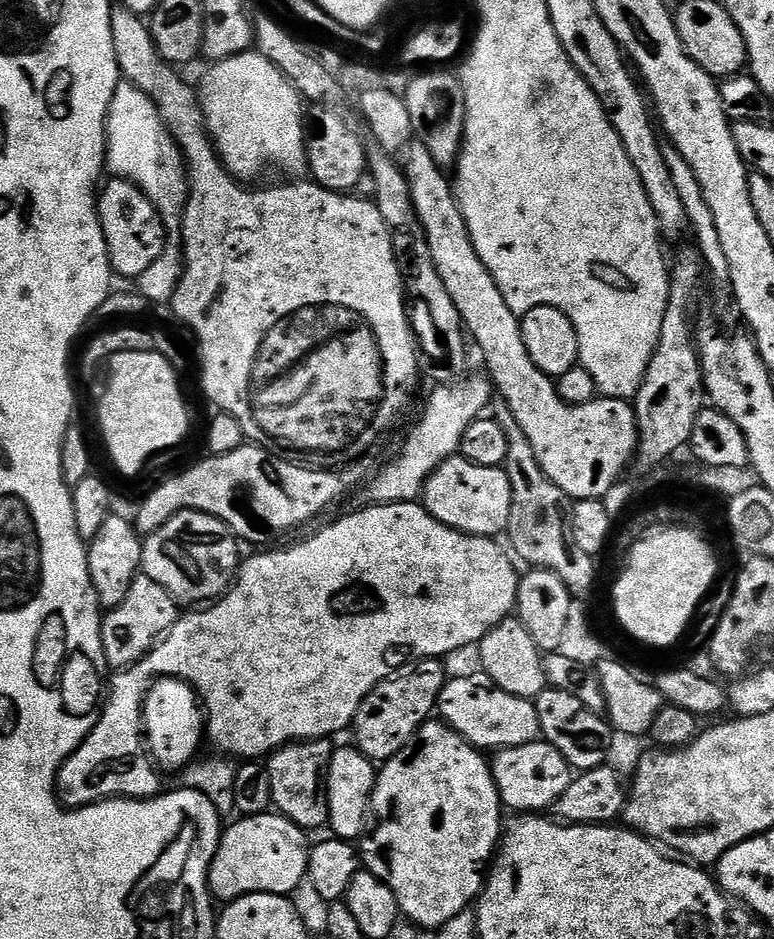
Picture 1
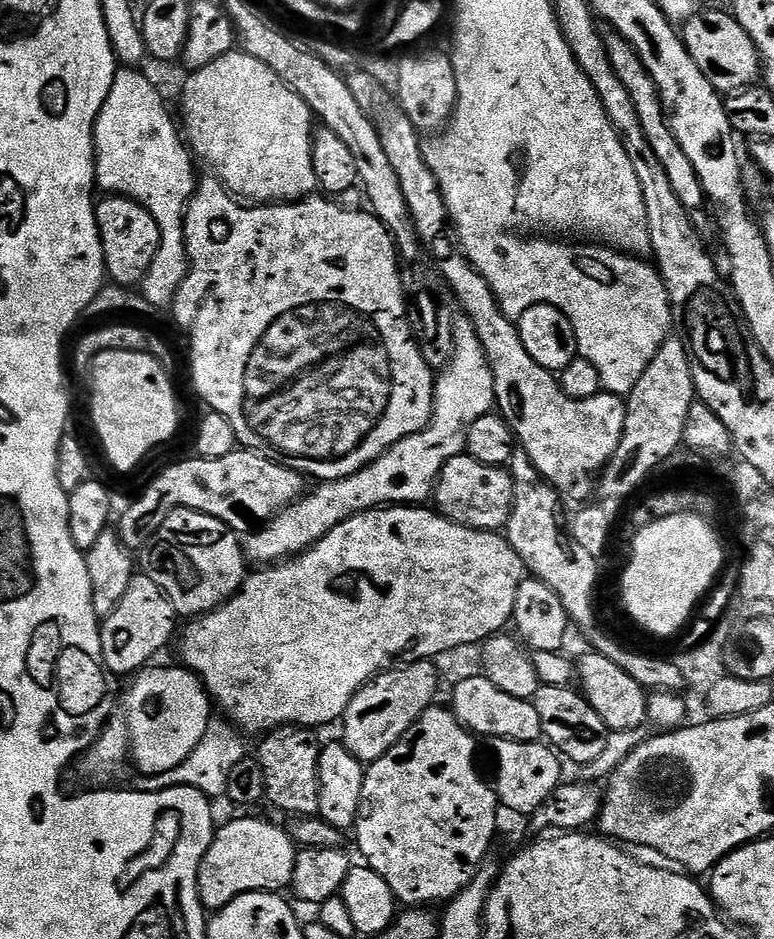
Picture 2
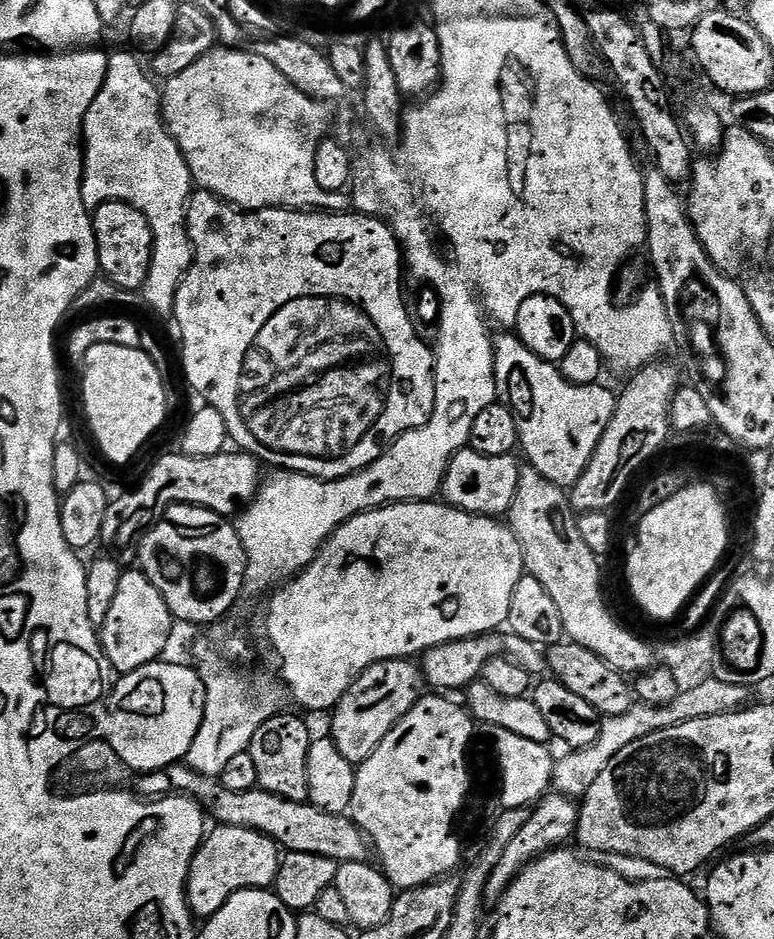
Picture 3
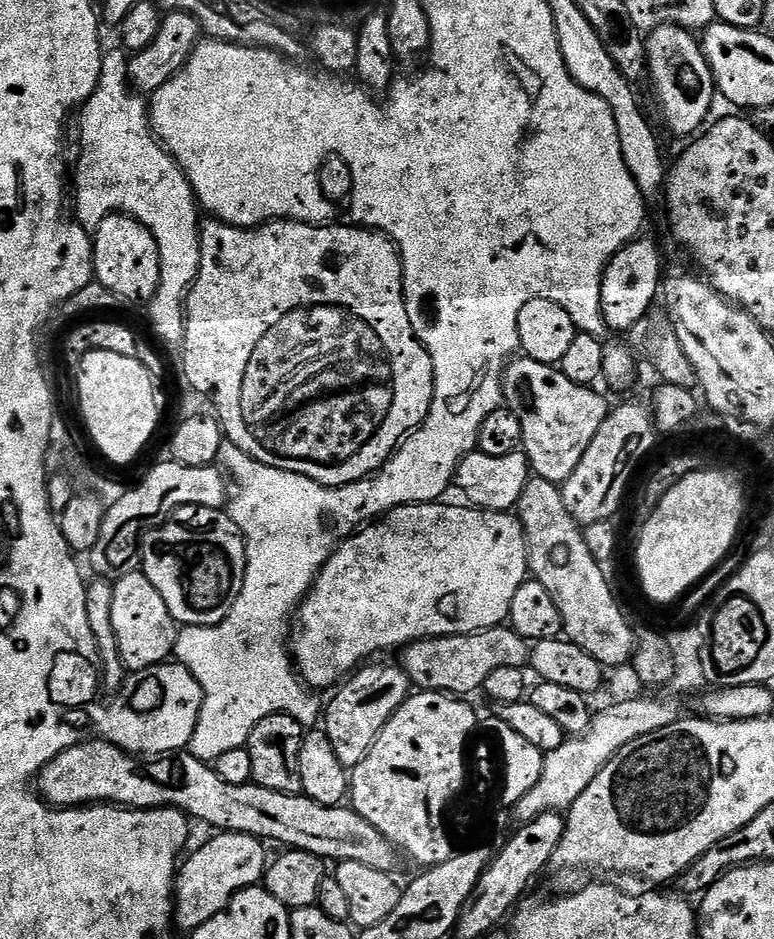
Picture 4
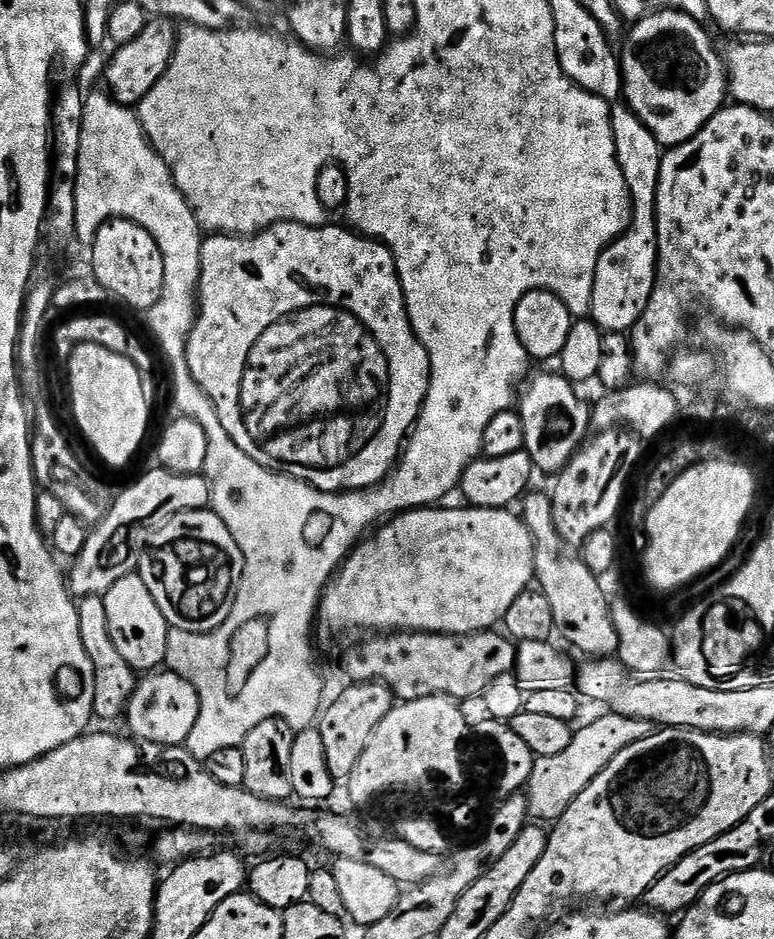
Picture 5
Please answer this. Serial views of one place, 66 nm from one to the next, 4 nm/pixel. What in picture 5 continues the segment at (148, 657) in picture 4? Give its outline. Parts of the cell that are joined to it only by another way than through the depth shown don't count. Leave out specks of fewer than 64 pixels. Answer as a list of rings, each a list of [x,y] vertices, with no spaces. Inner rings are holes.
[[[139,574],[117,576],[109,584],[112,585],[108,592],[103,593],[103,598],[110,638],[114,646],[118,646],[118,654],[122,654],[122,658],[126,658],[128,665],[137,673],[148,674],[159,669],[166,658],[169,626],[154,600],[154,594],[150,594]]]

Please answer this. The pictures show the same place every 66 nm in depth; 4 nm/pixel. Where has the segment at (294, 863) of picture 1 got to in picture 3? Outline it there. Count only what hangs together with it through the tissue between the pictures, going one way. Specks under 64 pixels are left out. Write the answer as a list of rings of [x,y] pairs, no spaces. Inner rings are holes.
[[[229,824],[216,826],[213,832],[211,829],[205,835],[200,849],[194,854],[192,865],[188,871],[188,905],[192,908],[193,917],[207,918],[218,914],[218,910],[222,910],[222,906],[226,906],[226,902],[231,896],[247,888],[271,889],[276,883],[281,859],[282,849],[280,845],[268,836],[263,836],[260,832],[255,832],[249,828],[235,828]]]

